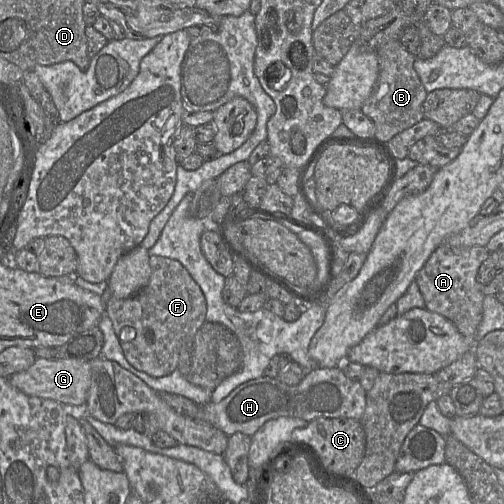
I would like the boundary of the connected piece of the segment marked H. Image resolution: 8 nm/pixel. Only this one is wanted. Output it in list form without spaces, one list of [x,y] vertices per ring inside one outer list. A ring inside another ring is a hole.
[[[316,367],[307,371],[297,385],[287,385],[278,378],[259,377],[249,380],[230,392],[219,403],[201,406],[205,420],[213,427],[231,436],[241,432],[252,436],[268,420],[281,416],[304,419],[346,417],[360,420],[366,407],[366,391],[359,381],[345,376],[341,367]]]

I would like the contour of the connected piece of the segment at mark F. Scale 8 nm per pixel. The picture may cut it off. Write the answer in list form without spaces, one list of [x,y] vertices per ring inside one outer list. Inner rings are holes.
[[[150,256],[151,276],[147,285],[126,299],[111,297],[106,312],[112,321],[127,361],[137,370],[159,378],[170,375],[180,352],[192,349],[197,331],[205,322],[207,302],[199,285],[177,260]]]

